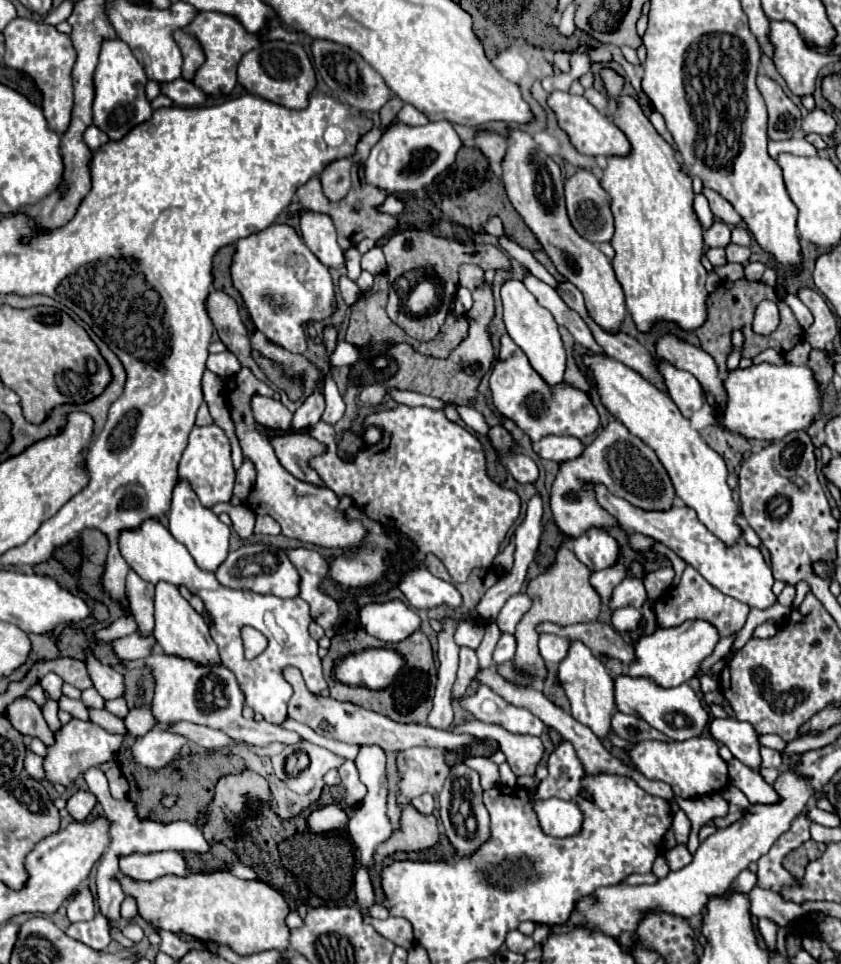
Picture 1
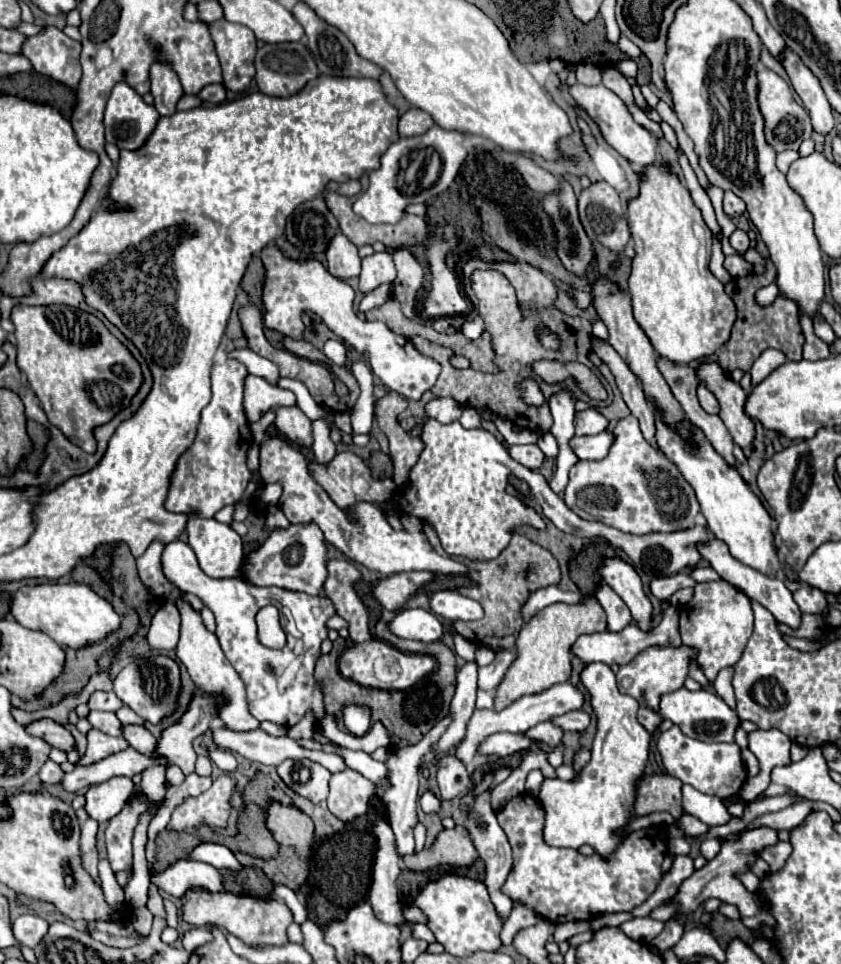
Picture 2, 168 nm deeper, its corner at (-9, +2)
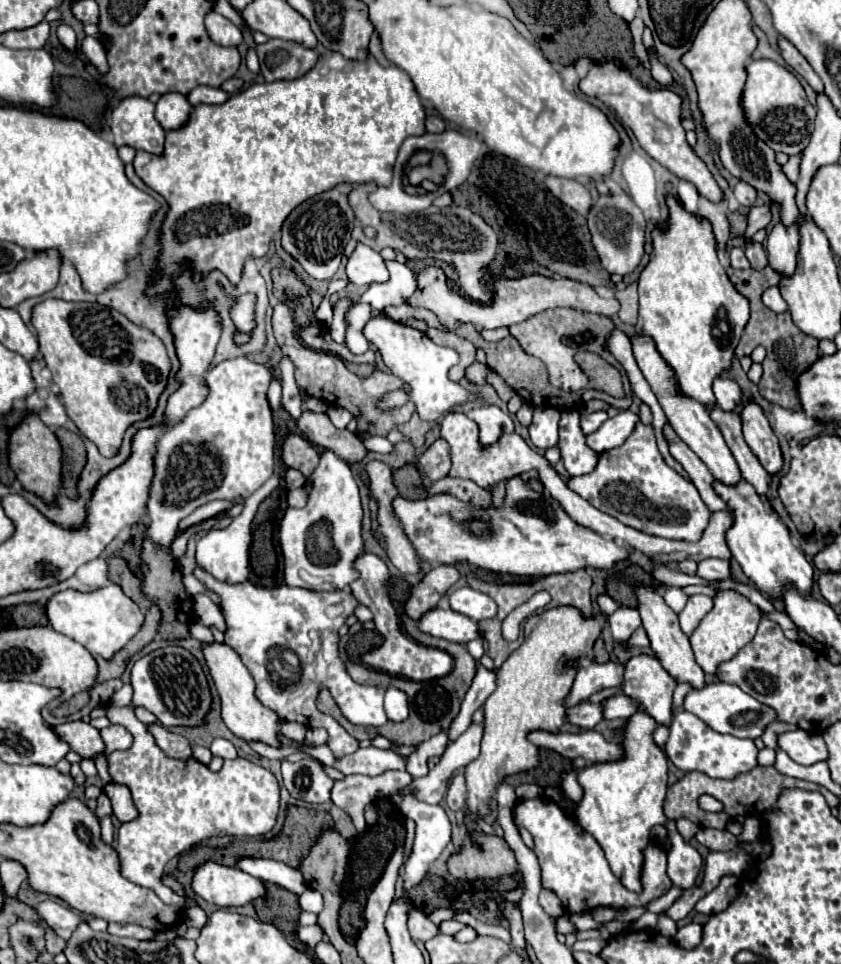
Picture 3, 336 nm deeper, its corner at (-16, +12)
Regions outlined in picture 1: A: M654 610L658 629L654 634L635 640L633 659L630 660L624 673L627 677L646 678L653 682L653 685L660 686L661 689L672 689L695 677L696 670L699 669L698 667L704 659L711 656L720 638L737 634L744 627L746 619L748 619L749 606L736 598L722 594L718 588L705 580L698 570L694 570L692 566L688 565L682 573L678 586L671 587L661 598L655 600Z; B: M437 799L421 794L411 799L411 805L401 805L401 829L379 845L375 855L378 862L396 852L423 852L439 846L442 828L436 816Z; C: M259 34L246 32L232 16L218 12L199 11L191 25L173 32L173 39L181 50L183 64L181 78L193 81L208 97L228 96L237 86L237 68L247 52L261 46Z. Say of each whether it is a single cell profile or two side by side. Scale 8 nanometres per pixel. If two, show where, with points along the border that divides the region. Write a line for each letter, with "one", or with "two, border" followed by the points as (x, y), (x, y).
A: two, border (658, 627), (673, 627), (687, 620), (700, 619), (707, 621), (720, 637)
B: two, border (411, 805), (421, 813), (435, 814)
C: two, border (182, 29), (199, 41), (205, 56), (203, 63), (195, 72), (193, 80)

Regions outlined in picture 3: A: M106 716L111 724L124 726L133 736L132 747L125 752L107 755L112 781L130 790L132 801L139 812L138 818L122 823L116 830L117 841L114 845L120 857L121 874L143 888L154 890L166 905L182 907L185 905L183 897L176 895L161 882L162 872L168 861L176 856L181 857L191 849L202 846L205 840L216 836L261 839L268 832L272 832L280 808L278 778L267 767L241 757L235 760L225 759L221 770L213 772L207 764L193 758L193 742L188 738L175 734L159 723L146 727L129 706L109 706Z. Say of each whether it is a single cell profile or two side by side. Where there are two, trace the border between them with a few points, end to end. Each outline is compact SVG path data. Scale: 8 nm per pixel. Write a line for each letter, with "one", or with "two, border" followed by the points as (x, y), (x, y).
A: two, border (148, 727), (147, 730), (155, 739), (155, 743), (166, 755), (177, 758), (192, 757)

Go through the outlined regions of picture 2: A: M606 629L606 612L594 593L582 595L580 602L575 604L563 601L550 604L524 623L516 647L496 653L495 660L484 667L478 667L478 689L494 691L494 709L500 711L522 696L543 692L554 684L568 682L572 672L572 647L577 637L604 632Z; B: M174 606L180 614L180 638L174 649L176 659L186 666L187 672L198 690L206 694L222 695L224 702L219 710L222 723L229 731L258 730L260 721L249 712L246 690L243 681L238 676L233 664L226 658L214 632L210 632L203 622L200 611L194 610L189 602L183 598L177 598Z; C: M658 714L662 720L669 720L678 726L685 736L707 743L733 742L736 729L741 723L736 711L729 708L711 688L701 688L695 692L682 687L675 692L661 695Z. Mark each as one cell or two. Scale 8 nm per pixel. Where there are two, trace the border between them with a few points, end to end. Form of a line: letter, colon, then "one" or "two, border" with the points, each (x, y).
A: two, border (516, 647), (514, 660), (494, 690)
B: one
C: one

